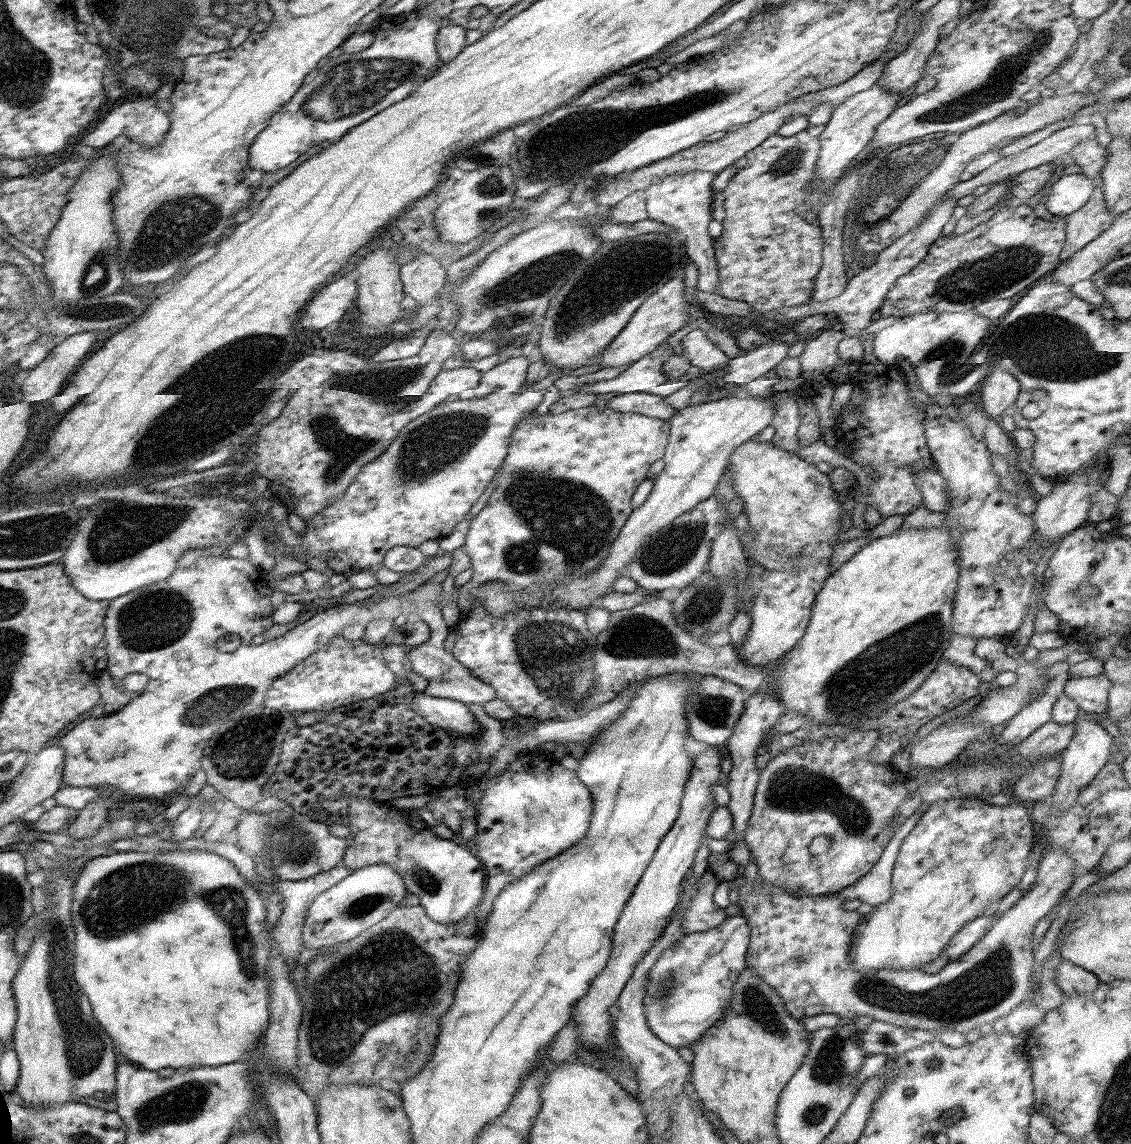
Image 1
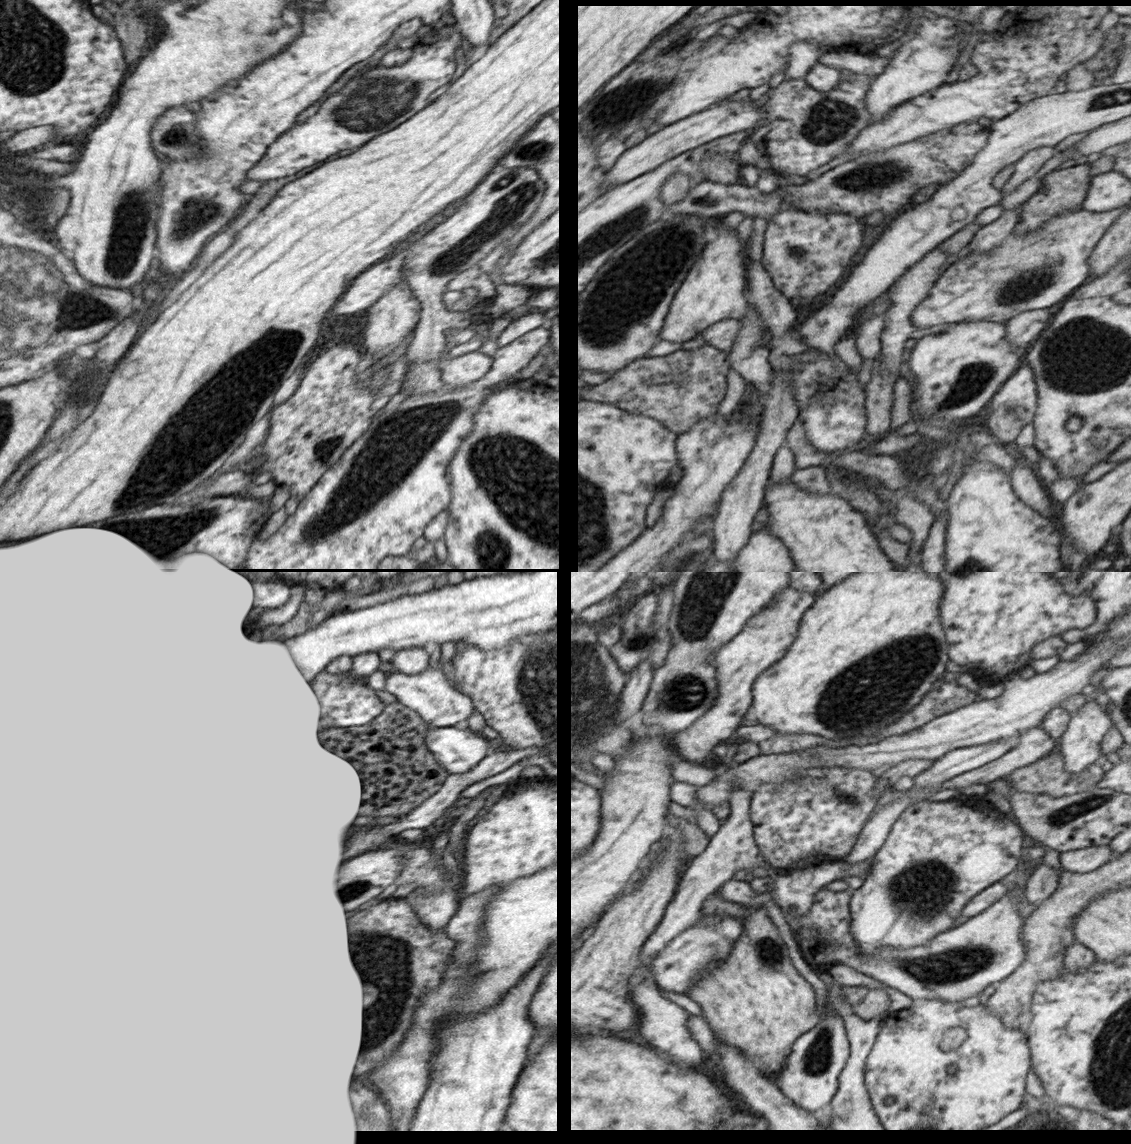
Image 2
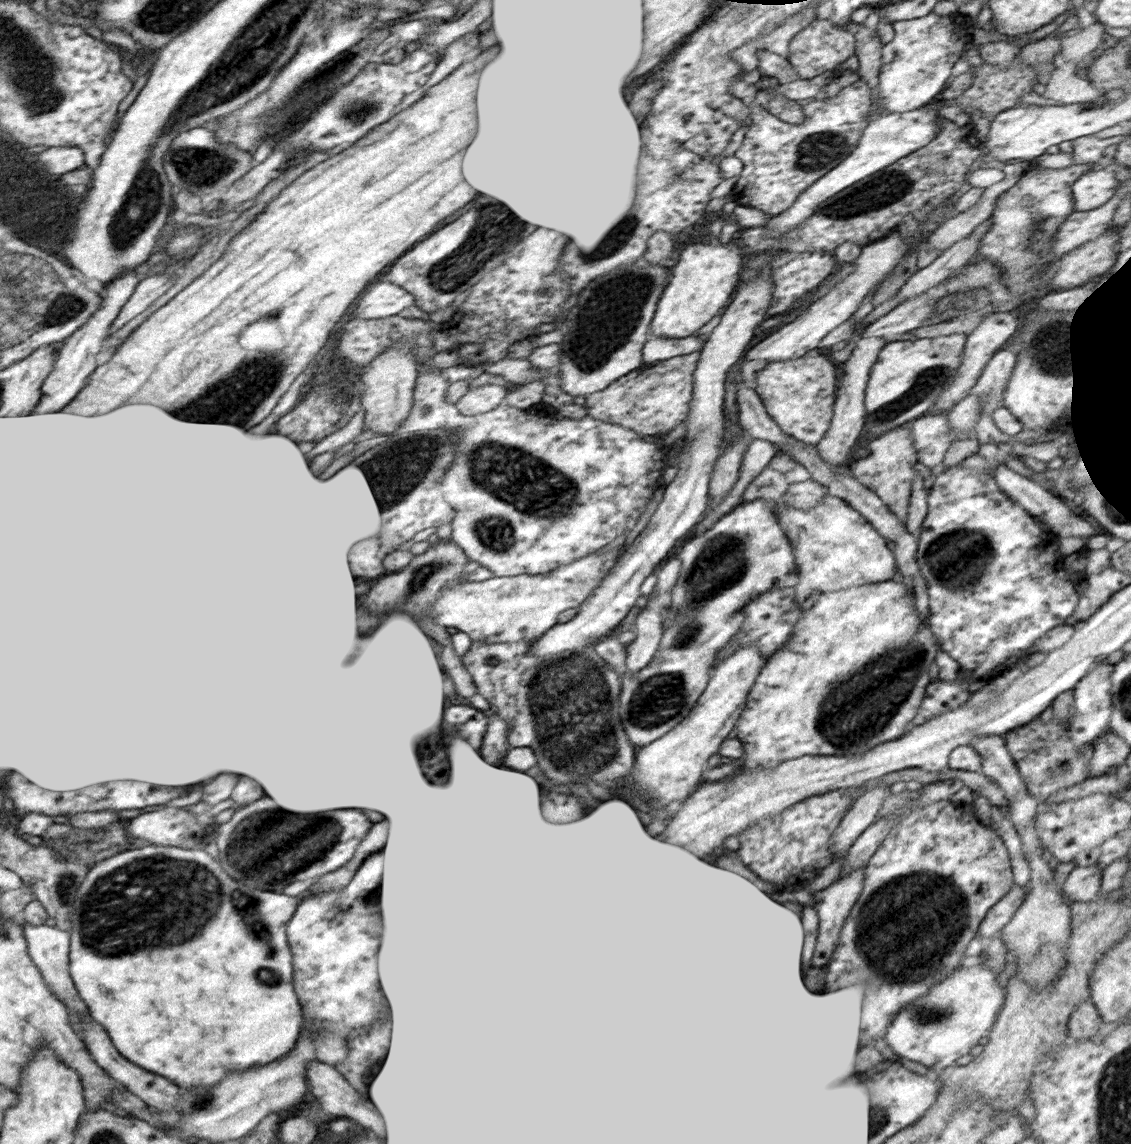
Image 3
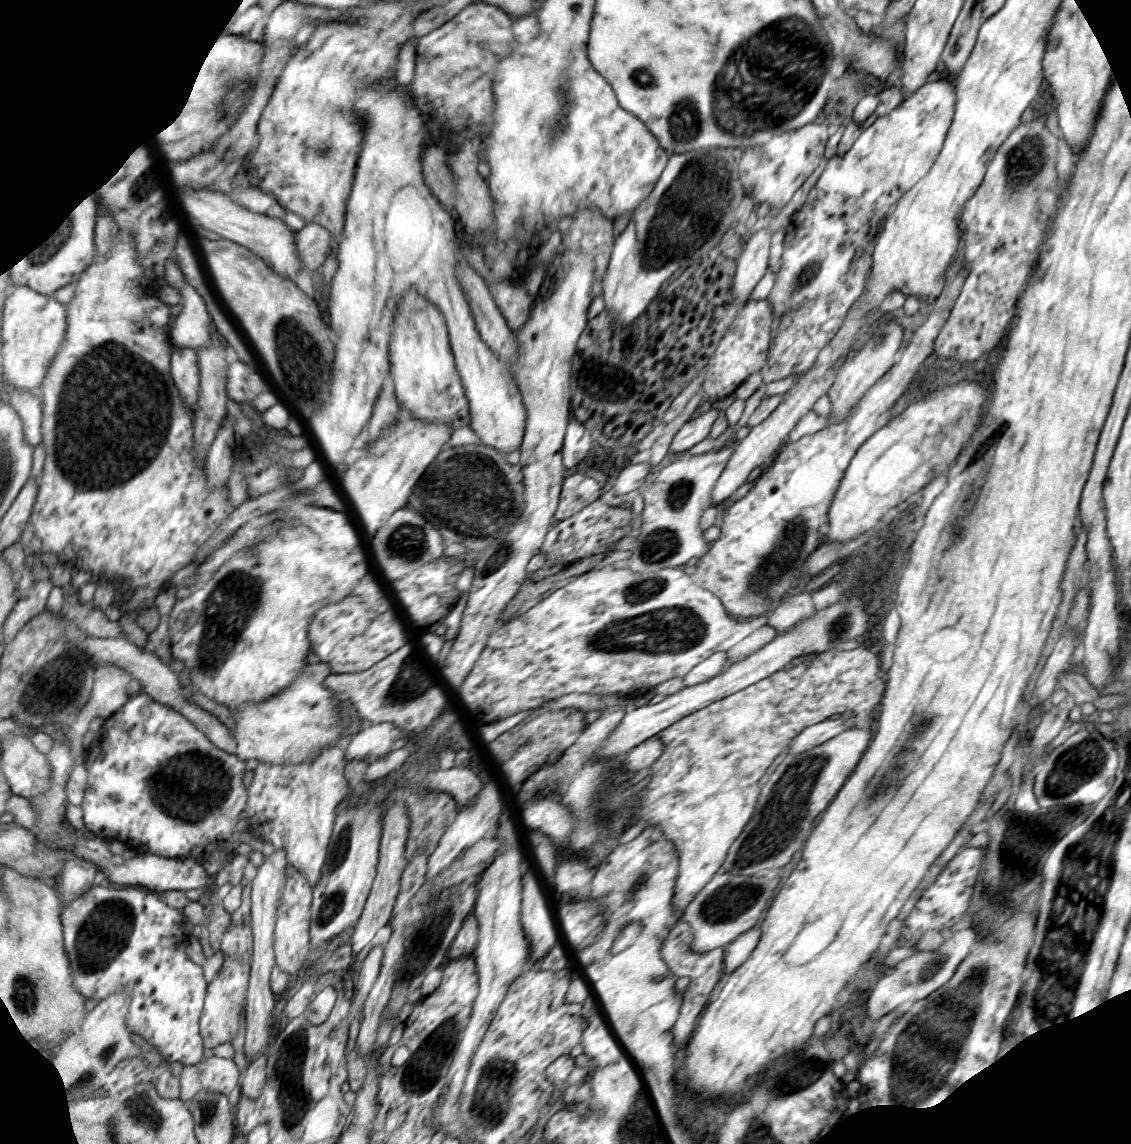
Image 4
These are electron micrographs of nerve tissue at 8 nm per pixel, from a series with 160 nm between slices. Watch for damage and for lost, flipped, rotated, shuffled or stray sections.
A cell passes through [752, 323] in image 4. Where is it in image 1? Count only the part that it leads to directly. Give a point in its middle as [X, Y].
[344, 671]

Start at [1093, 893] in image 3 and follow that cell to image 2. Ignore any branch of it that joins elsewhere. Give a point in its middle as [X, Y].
[1086, 860]

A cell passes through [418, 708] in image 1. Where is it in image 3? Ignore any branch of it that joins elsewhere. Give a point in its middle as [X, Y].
[464, 728]

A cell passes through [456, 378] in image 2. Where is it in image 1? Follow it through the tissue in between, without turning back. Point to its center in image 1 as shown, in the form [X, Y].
[450, 385]

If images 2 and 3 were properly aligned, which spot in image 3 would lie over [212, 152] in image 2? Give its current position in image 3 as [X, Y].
[209, 162]

